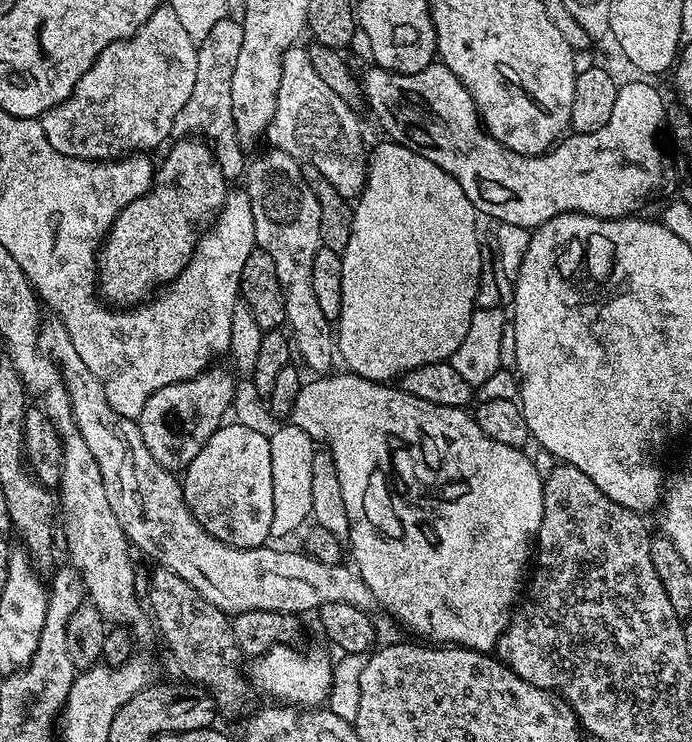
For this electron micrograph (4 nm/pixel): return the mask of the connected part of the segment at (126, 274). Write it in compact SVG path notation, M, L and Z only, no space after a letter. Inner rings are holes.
M180 138L175 143L176 145L169 150L168 157L164 160L164 165L161 168L159 165L158 175L155 177L152 189L139 196L134 202L130 202L130 206L126 206L120 211L118 218L112 224L112 229L108 231L108 235L104 237L104 242L100 246L98 253L98 292L109 305L115 306L117 309L123 310L129 306L139 305L141 302L147 301L157 291L156 284L167 286L173 280L176 280L178 274L182 274L182 270L190 262L190 258L196 249L196 243L199 242L206 226L211 225L215 221L218 210L223 208L224 201L228 198L230 182L222 174L222 166L218 166L216 153L212 151L212 145L200 138Z

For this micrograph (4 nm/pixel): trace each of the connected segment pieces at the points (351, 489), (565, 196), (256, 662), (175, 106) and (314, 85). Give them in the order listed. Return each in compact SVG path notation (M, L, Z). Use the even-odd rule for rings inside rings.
M347 370L341 373L341 376L324 374L319 378L312 378L309 384L308 381L301 383L290 420L302 430L306 430L306 434L311 436L313 441L325 440L328 443L325 444L326 450L331 454L334 466L338 470L342 499L346 501L346 514L350 522L347 543L352 544L356 571L371 588L375 601L384 603L389 614L397 616L410 631L425 636L420 638L440 646L459 646L472 648L475 652L491 653L512 619L513 609L517 607L526 584L526 573L534 556L534 541L542 522L544 476L535 468L533 457L529 453L526 454L524 448L502 446L502 442L494 442L494 438L482 434L475 419L465 409L426 402L399 386L379 380L367 380L354 376Z
M433 62L417 72L389 72L387 68L372 66L372 69L368 73L363 73L362 87L367 107L372 107L372 112L376 115L377 122L384 127L385 134L393 136L400 143L397 145L401 149L422 154L422 158L434 162L434 166L442 166L442 170L446 170L446 174L450 174L454 178L454 182L458 182L458 186L462 186L466 198L470 198L470 202L476 207L476 211L481 217L489 216L492 222L496 224L522 226L523 228L534 230L538 226L550 222L550 218L554 218L563 212L581 212L587 216L596 216L599 220L619 220L631 217L633 214L639 213L636 211L655 192L662 191L671 182L672 164L668 161L667 154L660 149L660 127L663 129L666 124L666 103L664 104L663 98L660 97L659 90L652 85L655 83L649 82L644 78L636 79L640 80L632 80L629 84L621 83L619 85L618 98L614 98L614 111L610 113L610 118L607 120L606 126L602 126L602 130L598 130L594 134L582 134L578 132L565 135L555 147L540 156L523 156L506 146L502 146L502 142L495 140L487 129L484 128L484 123L480 120L480 111L476 109L474 98L470 98L466 86L462 86L462 82L456 77L454 70L450 70L442 63Z
M275 644L263 656L255 657L250 664L250 680L257 689L260 688L268 696L273 696L273 701L284 706L299 706L301 708L314 708L323 705L328 698L328 692L332 688L333 661L328 661L328 656L318 649L312 648L309 652L299 652L296 646L286 644Z
M171 6L156 8L129 40L114 42L98 54L92 69L82 74L66 102L39 117L50 146L54 146L58 154L79 160L110 160L125 154L144 154L149 151L147 148L158 147L164 139L172 136L174 118L178 118L178 110L186 106L186 98L190 98L190 90L194 90L198 70L197 47L197 41L182 30L182 22L178 22L178 14L174 14Z
M293 46L286 50L278 106L266 133L267 143L290 154L311 171L322 174L322 178L345 198L359 197L368 180L370 152L364 149L360 120L356 115L349 104L342 102L342 98L318 78L307 47Z

